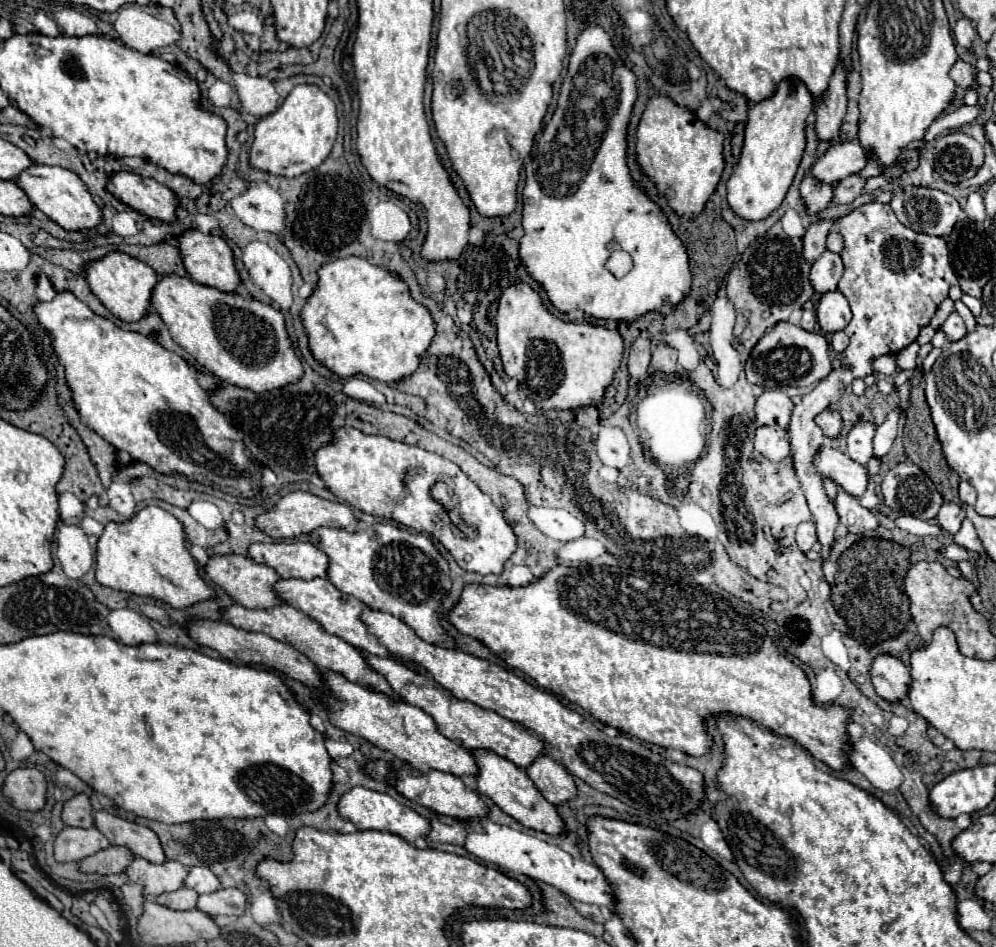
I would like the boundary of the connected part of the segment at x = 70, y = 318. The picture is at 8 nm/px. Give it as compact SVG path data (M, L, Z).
M58 293L50 303L38 303L34 313L48 329L60 363L66 369L66 383L72 389L80 419L104 441L164 475L180 473L190 481L210 485L234 497L254 499L262 491L260 465L248 465L242 433L212 405L210 393L196 381L196 369L180 355L164 349L150 337L122 331L110 319L94 315L72 293Z

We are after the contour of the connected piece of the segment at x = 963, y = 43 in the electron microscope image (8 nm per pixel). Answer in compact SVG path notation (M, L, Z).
M966 17L958 19L958 23L956 23L956 27L954 27L954 39L956 39L956 43L958 43L960 47L966 47L966 49L970 49L970 47L974 45L976 29L972 27L972 21L970 21L970 19L966 19Z

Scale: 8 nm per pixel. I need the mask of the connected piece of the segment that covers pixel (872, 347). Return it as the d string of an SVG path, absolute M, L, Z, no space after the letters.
M866 203L854 209L852 213L838 219L838 233L844 237L844 249L840 253L844 261L844 275L838 283L838 291L846 295L852 309L852 321L844 329L844 333L850 337L850 343L840 355L840 365L794 407L788 427L796 477L814 515L818 541L822 545L822 559L828 559L828 553L834 545L838 513L824 491L822 475L814 465L814 459L824 445L824 435L816 427L814 417L834 405L854 379L864 379L870 375L872 361L876 357L894 355L912 343L920 329L930 323L938 305L948 297L948 289L958 285L956 273L948 261L946 241L942 237L916 233L904 227L888 205Z

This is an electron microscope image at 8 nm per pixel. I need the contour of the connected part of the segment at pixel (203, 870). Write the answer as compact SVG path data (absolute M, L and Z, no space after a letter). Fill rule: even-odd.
M192 867L188 879L184 881L186 887L192 887L196 893L214 893L220 889L220 879L208 867Z

